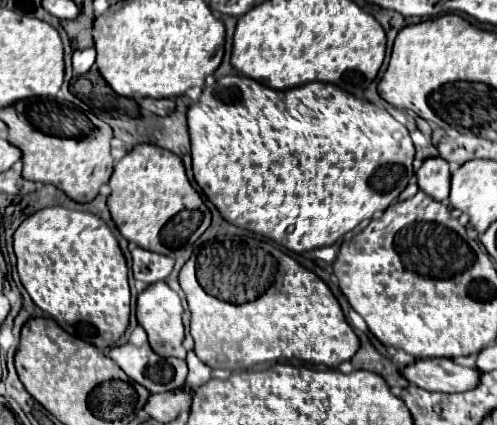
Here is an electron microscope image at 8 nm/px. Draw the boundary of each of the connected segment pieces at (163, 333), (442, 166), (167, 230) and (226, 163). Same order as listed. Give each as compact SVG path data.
M158 282L154 286L148 286L140 296L138 296L138 324L146 330L148 342L154 352L158 352L164 358L186 358L186 350L182 346L184 340L184 324L182 324L182 302L180 296L166 284Z
M428 158L416 172L418 186L434 200L446 200L450 192L450 170L442 158Z
M154 144L134 146L132 152L128 152L120 162L116 162L114 174L112 174L108 184L112 188L112 194L108 198L108 210L110 210L110 216L116 224L116 228L120 230L120 234L128 242L134 242L146 250L154 250L158 254L172 256L178 262L178 266L190 256L192 244L210 226L210 218L212 218L210 210L206 208L200 194L192 188L182 160L170 150L164 150L164 148L154 146Z
M232 74L216 80L212 86L206 86L202 90L202 96L196 104L188 108L188 130L190 130L190 140L192 140L192 170L194 170L194 180L202 188L202 192L210 198L210 202L218 208L224 220L230 224L250 230L254 234L266 236L280 246L284 246L290 252L310 252L322 246L332 246L342 238L346 232L354 230L362 220L372 218L376 212L384 212L392 200L400 196L400 192L408 186L410 176L414 174L412 162L414 162L414 144L410 138L410 132L406 126L396 122L386 110L374 106L368 100L360 100L342 88L334 84L322 84L322 82L312 82L304 84L298 88L290 90L274 90L268 88L248 76L242 74Z

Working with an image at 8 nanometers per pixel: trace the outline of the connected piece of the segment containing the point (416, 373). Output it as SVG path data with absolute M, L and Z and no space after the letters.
M428 358L428 360L416 360L412 366L402 368L404 378L408 382L430 390L430 392L444 392L444 394L456 394L456 392L468 392L478 388L480 384L480 370L460 366L450 358Z

